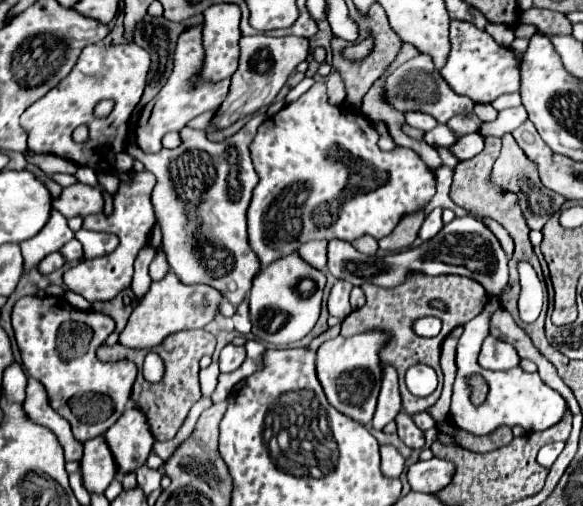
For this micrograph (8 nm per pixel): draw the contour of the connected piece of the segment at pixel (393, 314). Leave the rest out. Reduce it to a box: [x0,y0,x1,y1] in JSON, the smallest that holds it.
[341,275,489,411]

